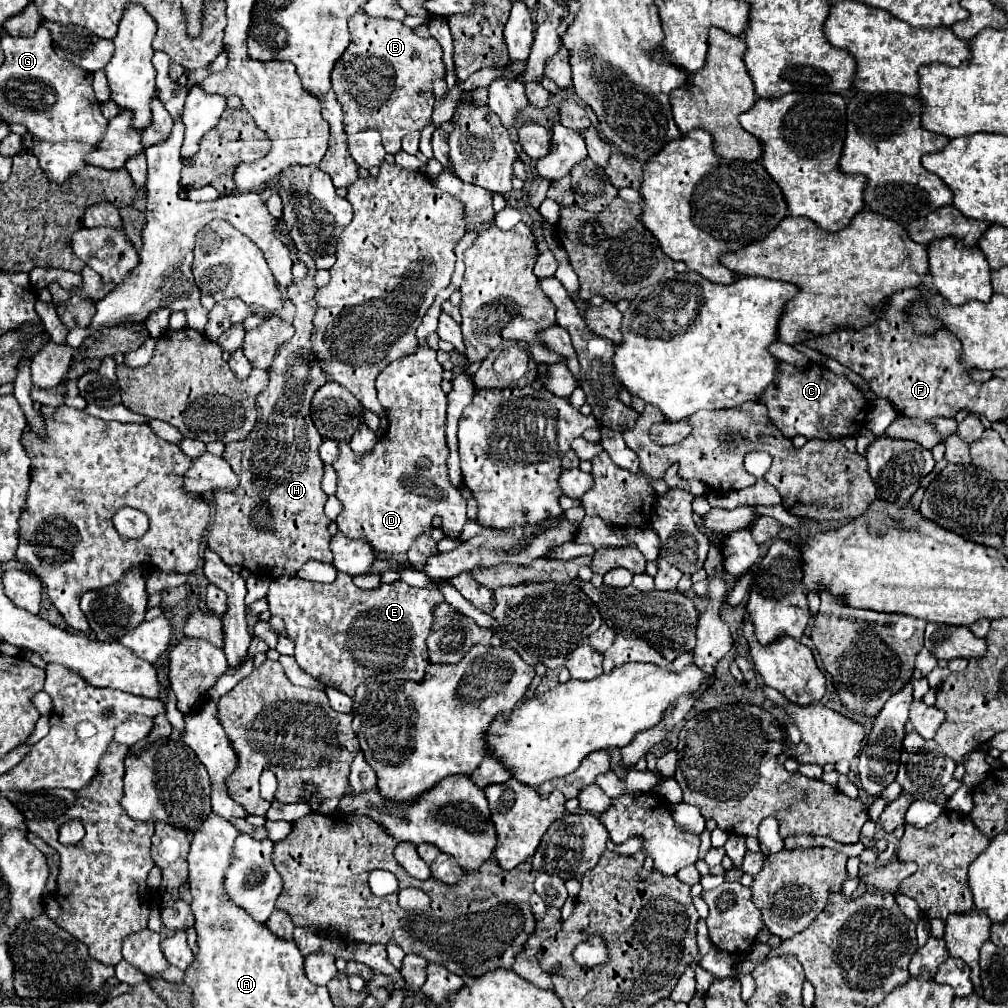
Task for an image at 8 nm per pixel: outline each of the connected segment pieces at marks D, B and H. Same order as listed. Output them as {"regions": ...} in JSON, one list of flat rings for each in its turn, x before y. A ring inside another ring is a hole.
{"regions":[[[452,277,452,283,442,289,428,313,424,315,416,337,420,339,420,347,414,355,402,357,398,361,392,361,378,377,376,377,376,389,378,389,378,399,386,411,388,417,388,429,386,433,378,439,374,449,368,455,358,455,350,449,346,441,338,443,340,455,332,463,336,475,338,475,338,485,336,485,336,497,342,503,342,513,336,517,336,525,340,521,340,531,348,539,360,539,376,551,376,553,386,553,386,555,402,555,406,549,414,543,414,537,422,533,432,531,432,517,440,515,442,519,441,528,450,539,458,539,462,533,463,526,467,521,466,499,460,495,460,491,450,483,448,473,446,473,446,457,448,457,448,447,444,441,444,423,446,423,446,395,440,387,442,381,442,365,436,361,436,351,432,351,426,345,426,335,434,333,438,327,438,317,440,317,442,303,460,287,460,279]],[[356,11,348,19,348,29,352,41,330,73,334,95,344,113,344,131,358,133,374,127,382,133,386,153,394,155,400,149,404,135,422,131,432,119,432,81,436,77,444,79,446,73,440,43,434,37,418,37,400,21,376,19,364,11]],[[297,250,299,260,306,263,308,273,304,279,296,281,294,285,288,287,288,299,296,307,296,317,294,317,294,337,286,341,284,345,278,347,278,353,268,369,270,373,270,383,268,387,256,397,256,407,258,407,258,421,254,429,248,433,246,439,226,443,224,449,224,459,232,467,232,471,238,475,240,483,236,489,214,489,214,503,216,503,216,515,208,527,206,543,214,553,222,557,226,565,240,565,242,569,250,571,252,575,260,575,266,579,278,579,278,577,294,577,298,569,314,559,322,563,332,561,332,553,328,549,330,545,330,533,328,525,330,519,324,515,324,503,326,495,320,489,322,481,322,467,324,463,318,457,318,443,322,441,322,435,316,431,312,419,310,419,310,401,312,395,328,381,324,371,320,369,310,335,312,335,312,317,316,311,316,301,314,293,318,291,314,283,314,273,316,273,316,264,310,255]]]}

